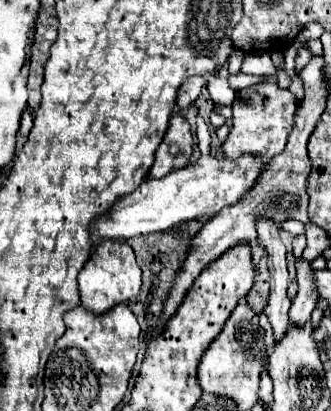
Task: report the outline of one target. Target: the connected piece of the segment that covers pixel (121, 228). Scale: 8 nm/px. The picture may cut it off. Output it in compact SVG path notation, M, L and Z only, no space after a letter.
M199 115L196 118L196 125L198 147L202 152L201 159L195 165L187 165L183 169L171 171L167 177L143 181L133 193L121 197L105 217L101 217L93 223L93 227L91 227L93 243L101 243L103 239L127 241L135 235L147 235L147 233L175 229L181 223L187 223L191 219L213 217L221 209L239 203L255 187L255 181L259 179L259 173L263 173L267 163L259 161L259 157L251 157L251 155L243 155L237 161L213 159L209 155L211 135L209 135L205 121Z

